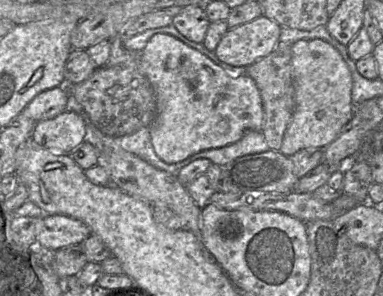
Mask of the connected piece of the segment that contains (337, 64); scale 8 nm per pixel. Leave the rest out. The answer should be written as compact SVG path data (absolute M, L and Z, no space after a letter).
M303 39L293 43L291 51L295 110L279 150L288 157L302 149L324 149L355 114L351 71L335 47L322 39Z

